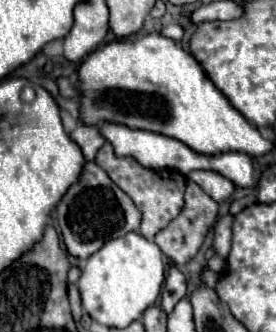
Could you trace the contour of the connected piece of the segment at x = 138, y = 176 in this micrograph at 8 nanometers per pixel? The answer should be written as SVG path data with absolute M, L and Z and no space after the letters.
M109 142L103 144L103 148L97 152L95 162L107 172L107 176L131 196L135 206L141 210L143 220L141 220L141 234L145 238L151 238L151 224L169 224L183 208L183 192L185 192L185 176L177 170L149 170L135 162L133 158L119 158L113 152L113 146Z

